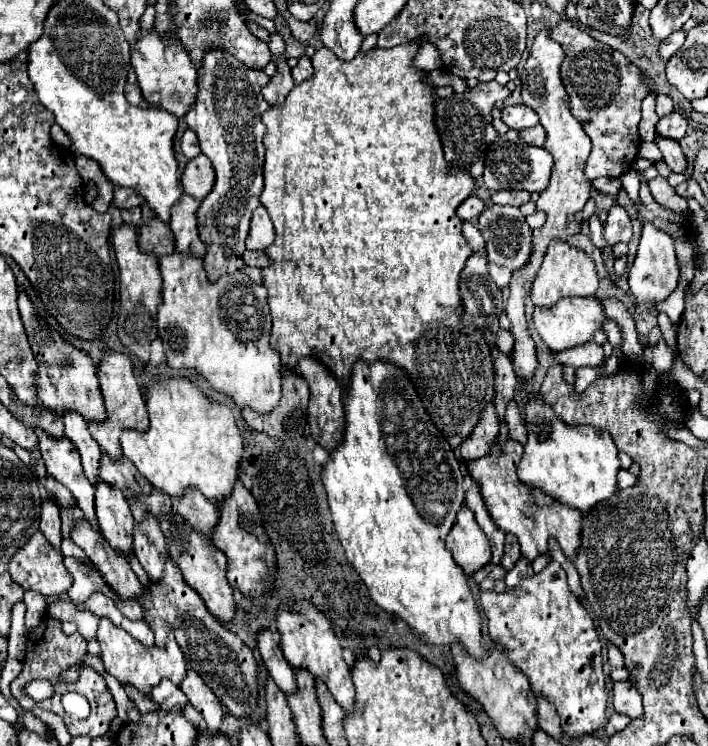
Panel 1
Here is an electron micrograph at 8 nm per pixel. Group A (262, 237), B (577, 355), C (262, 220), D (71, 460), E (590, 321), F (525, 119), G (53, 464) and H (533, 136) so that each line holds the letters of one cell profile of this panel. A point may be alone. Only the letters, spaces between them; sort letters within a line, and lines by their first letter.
A C
B
D G
E
F
H

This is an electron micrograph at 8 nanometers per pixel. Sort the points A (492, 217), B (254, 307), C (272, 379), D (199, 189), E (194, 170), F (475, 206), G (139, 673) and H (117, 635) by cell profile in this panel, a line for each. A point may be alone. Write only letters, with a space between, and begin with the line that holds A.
A
B C
D E
F
G H

